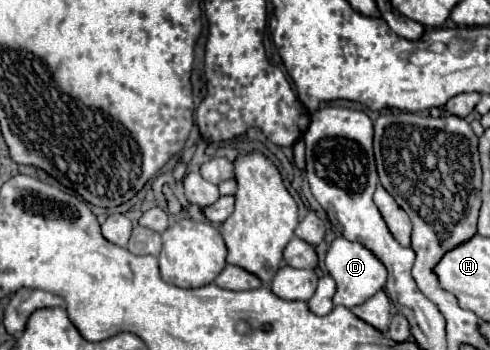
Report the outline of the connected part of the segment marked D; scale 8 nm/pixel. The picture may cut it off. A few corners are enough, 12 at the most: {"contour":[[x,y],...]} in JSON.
{"contour":[[336,237],[326,269],[334,305],[354,307],[384,289],[386,267],[362,243]]}

